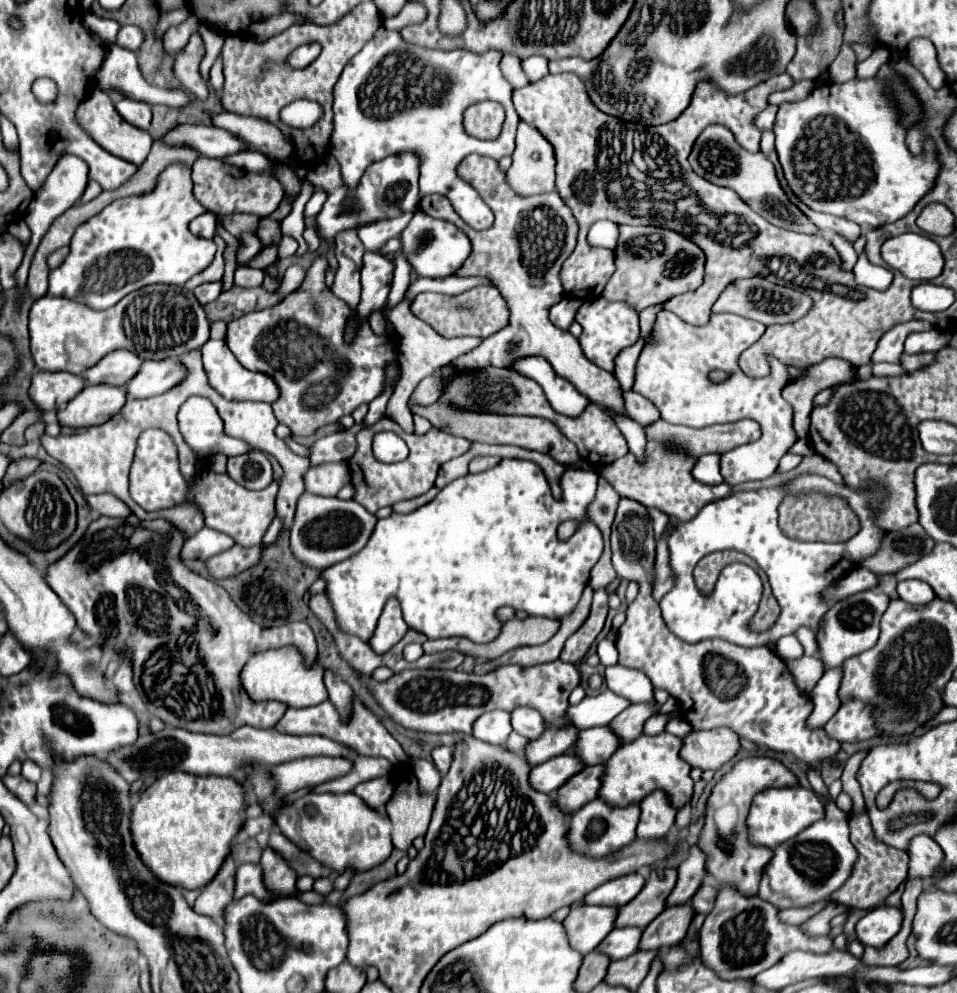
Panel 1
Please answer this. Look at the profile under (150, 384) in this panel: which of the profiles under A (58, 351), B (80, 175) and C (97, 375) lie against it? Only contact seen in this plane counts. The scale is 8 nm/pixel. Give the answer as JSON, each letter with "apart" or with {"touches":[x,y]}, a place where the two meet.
{"A":{"touches":[161,359]},"B":"apart","C":{"touches":[134,375]}}

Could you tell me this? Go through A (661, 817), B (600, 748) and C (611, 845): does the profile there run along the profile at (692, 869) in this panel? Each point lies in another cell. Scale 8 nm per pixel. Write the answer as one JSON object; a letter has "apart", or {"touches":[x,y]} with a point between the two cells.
{"A":"apart","B":"apart","C":"apart"}

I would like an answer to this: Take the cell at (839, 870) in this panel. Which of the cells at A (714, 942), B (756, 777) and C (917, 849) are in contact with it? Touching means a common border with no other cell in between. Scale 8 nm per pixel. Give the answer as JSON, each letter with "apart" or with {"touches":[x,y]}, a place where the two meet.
{"A":{"touches":[768,901]},"B":{"touches":[763,870]},"C":"apart"}

